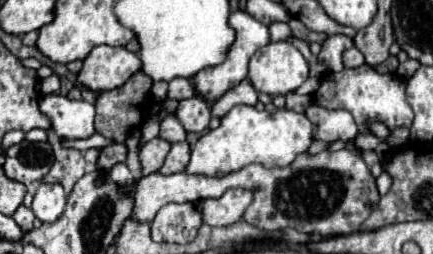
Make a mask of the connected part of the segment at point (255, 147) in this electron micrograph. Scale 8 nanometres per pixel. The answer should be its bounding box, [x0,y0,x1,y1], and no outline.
[185,106,313,176]

